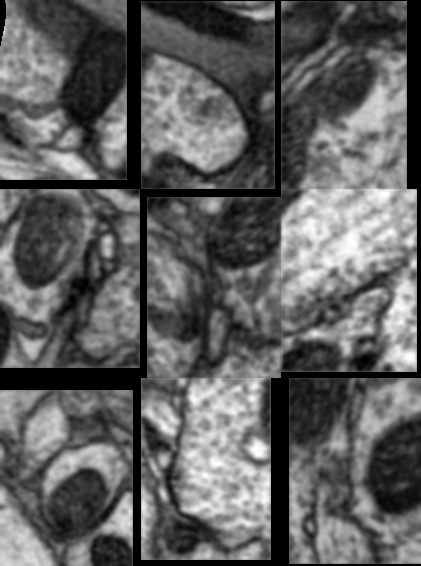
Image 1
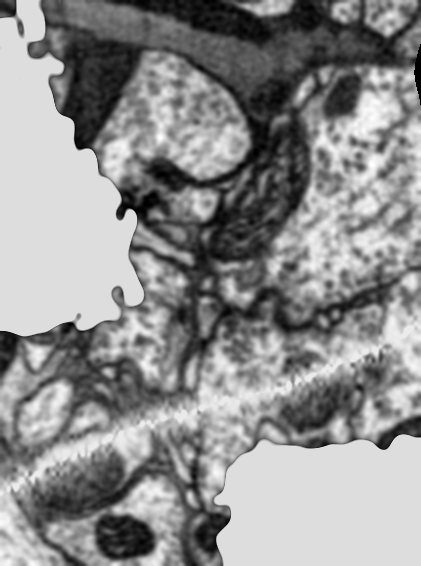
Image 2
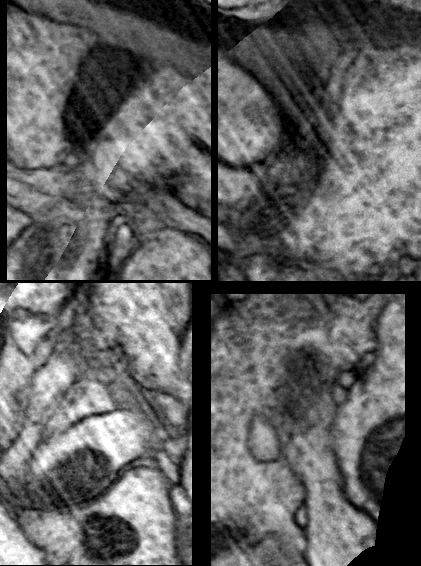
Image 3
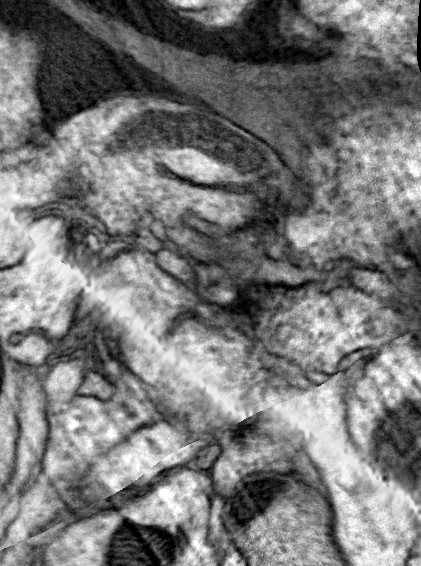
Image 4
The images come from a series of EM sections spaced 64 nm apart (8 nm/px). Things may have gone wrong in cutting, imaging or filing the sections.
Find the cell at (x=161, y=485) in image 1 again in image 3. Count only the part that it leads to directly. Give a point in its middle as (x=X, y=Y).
(x=182, y=503)

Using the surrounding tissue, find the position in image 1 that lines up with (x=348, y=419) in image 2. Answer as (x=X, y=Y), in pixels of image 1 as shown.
(x=345, y=421)

